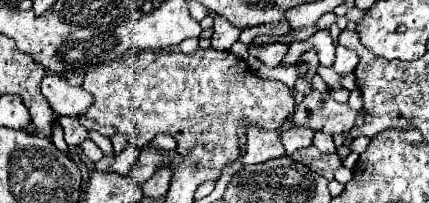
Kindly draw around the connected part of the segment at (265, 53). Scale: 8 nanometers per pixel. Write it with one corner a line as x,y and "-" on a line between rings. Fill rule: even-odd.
273,43
264,47
250,46
249,54
259,58
268,67
276,67
280,65
287,49
289,45
281,43

